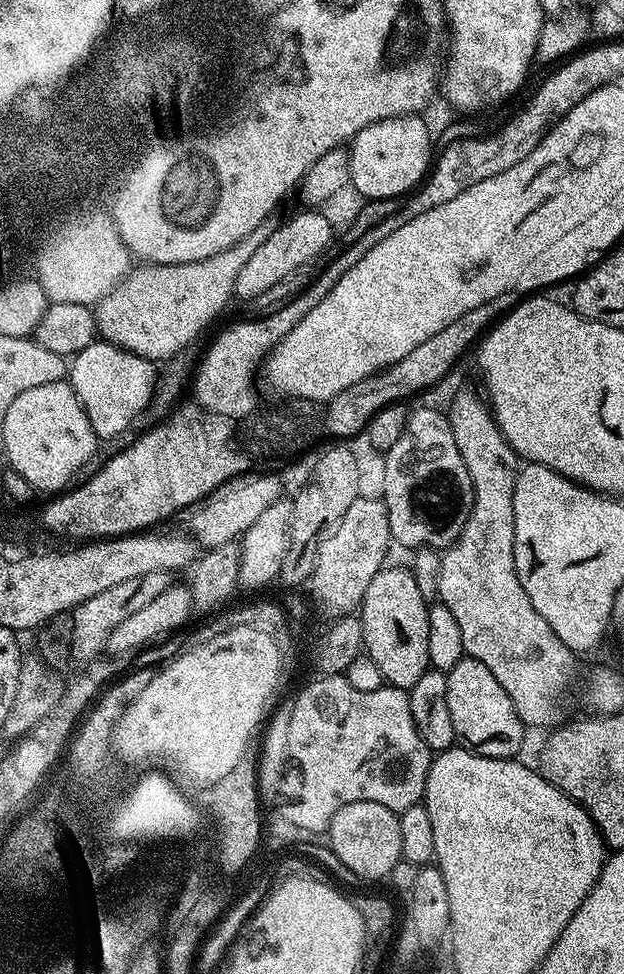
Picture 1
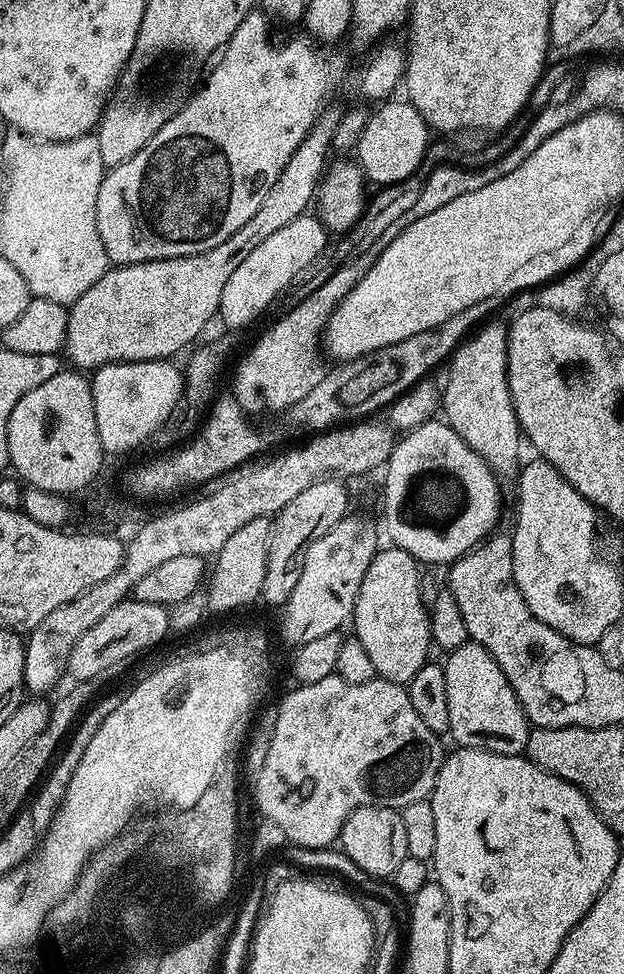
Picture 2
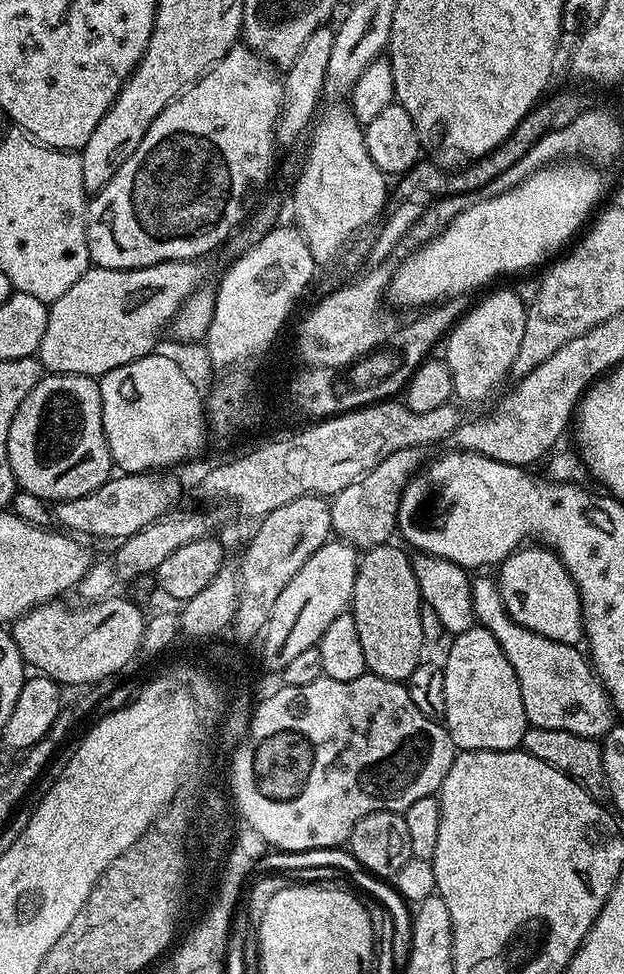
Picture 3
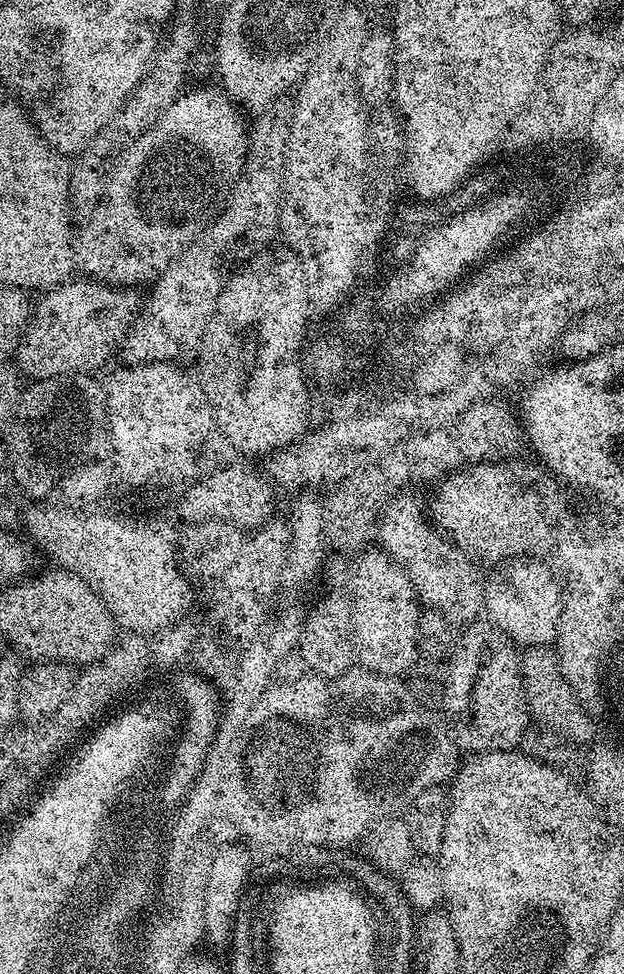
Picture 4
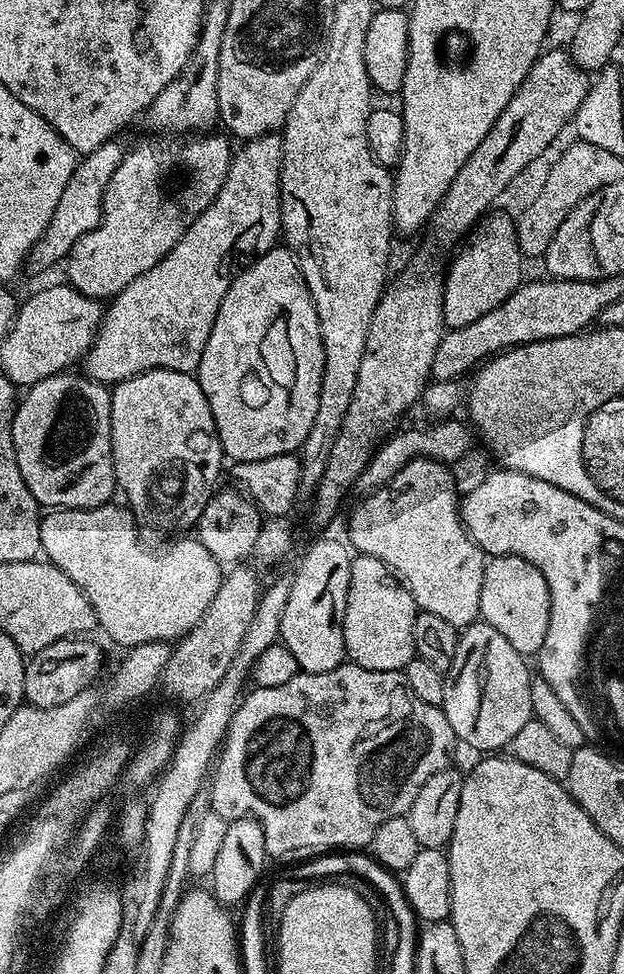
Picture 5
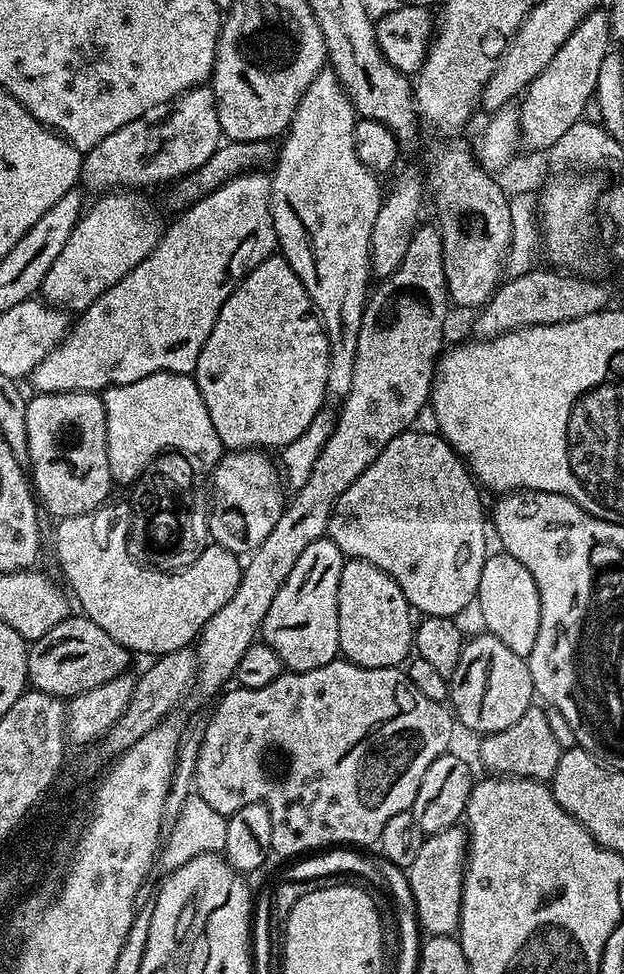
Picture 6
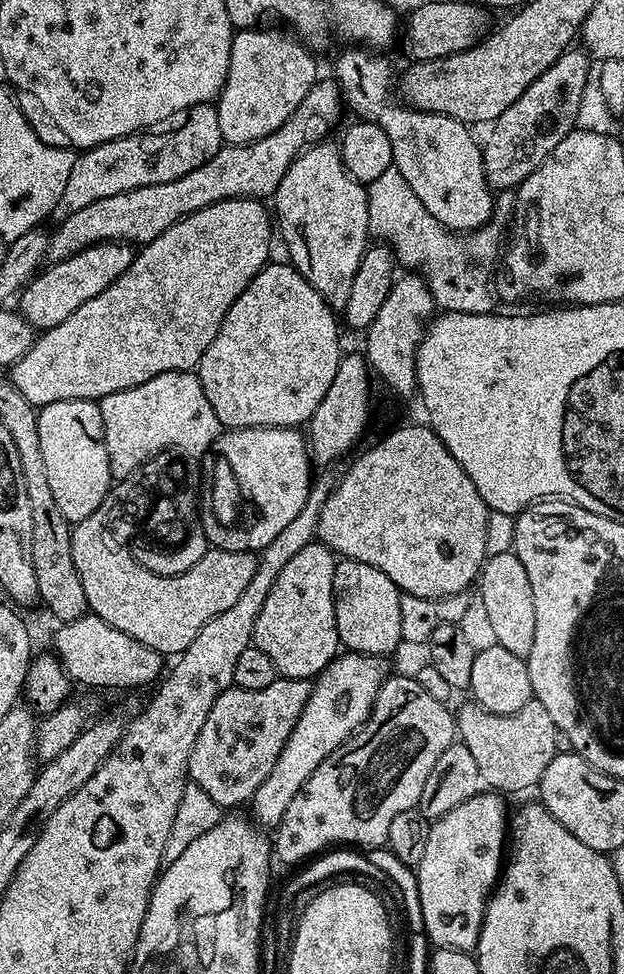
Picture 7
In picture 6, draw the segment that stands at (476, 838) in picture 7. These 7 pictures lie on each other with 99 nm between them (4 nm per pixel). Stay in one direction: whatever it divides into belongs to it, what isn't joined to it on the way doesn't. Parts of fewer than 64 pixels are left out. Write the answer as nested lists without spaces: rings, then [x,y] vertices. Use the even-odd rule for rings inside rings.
[[[457,826],[427,837],[418,850],[418,858],[406,869],[406,887],[412,892],[419,927],[428,936],[450,936],[460,927],[460,903],[464,889],[464,870],[468,838],[463,827]]]

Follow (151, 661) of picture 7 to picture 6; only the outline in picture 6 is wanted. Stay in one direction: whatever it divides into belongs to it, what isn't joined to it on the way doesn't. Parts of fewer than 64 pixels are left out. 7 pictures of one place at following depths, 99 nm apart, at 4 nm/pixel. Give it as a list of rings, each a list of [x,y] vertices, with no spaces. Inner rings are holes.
[[[83,614],[69,615],[42,638],[31,641],[28,649],[28,683],[35,691],[53,698],[71,698],[102,682],[125,675],[129,671],[128,649],[122,647],[94,621]]]

